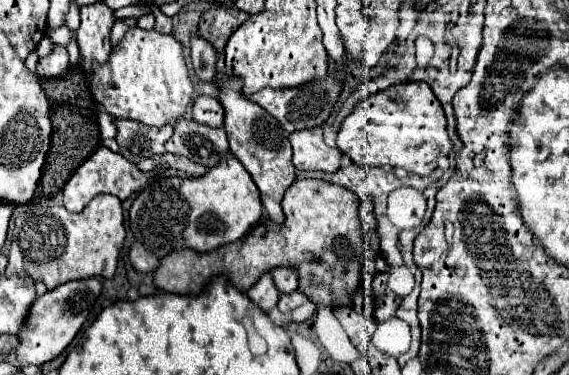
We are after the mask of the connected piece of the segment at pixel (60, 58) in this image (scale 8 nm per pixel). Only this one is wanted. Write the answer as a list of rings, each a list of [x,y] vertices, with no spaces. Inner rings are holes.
[[[57,46],[51,54],[47,54],[45,58],[39,60],[41,68],[43,68],[43,74],[45,78],[57,78],[57,76],[63,76],[67,66],[69,66],[69,56],[67,56],[67,50],[63,46]]]

